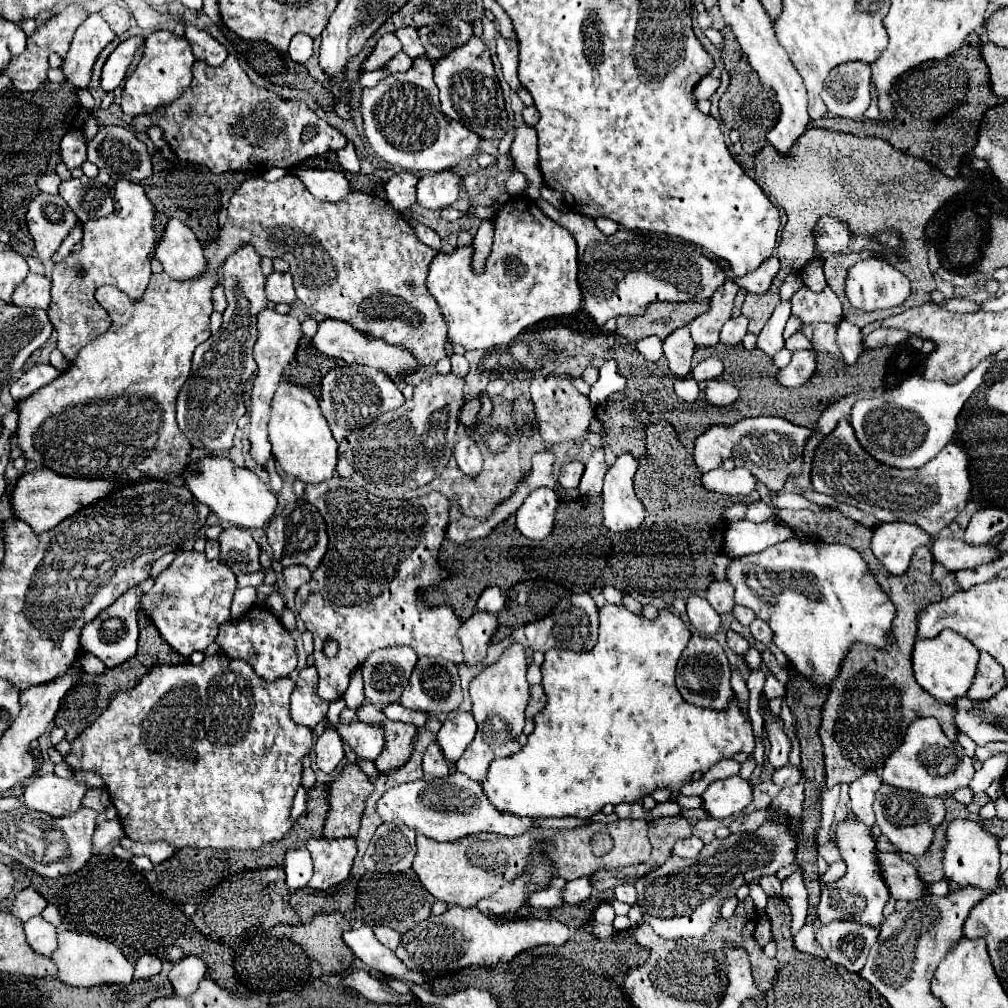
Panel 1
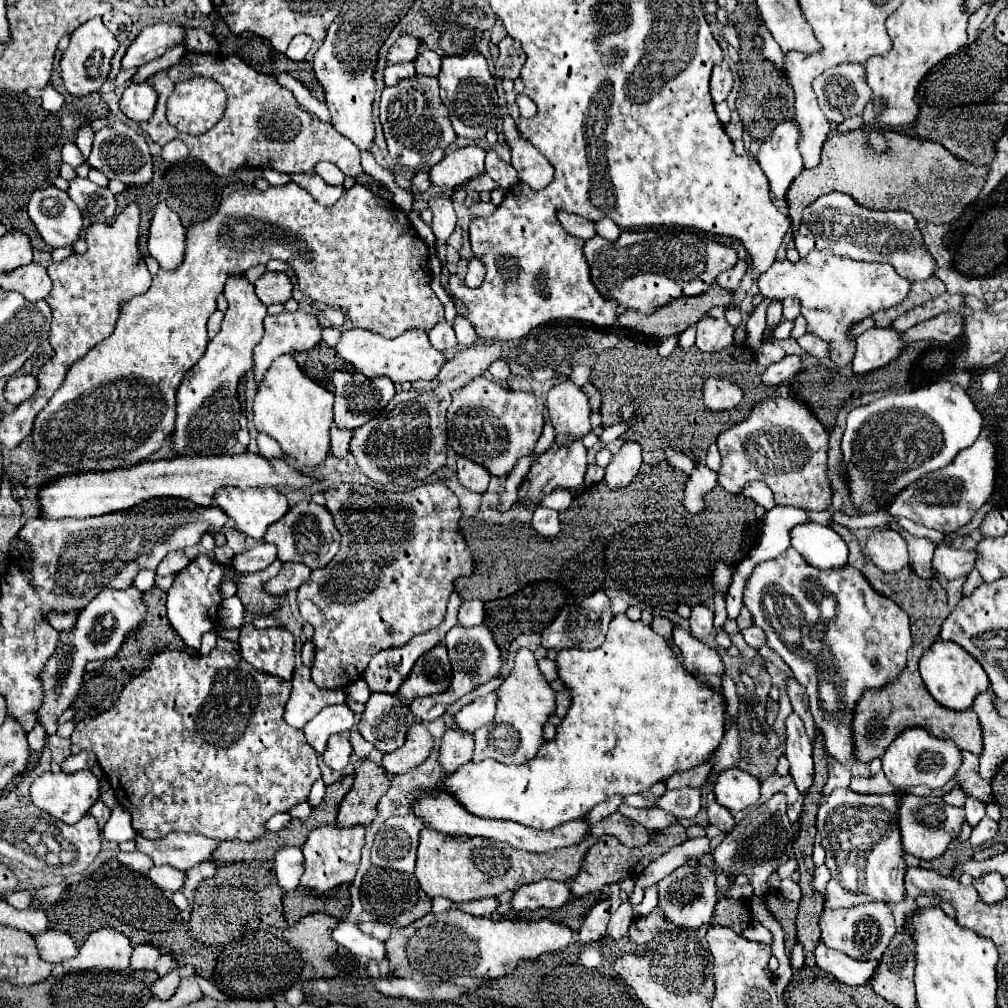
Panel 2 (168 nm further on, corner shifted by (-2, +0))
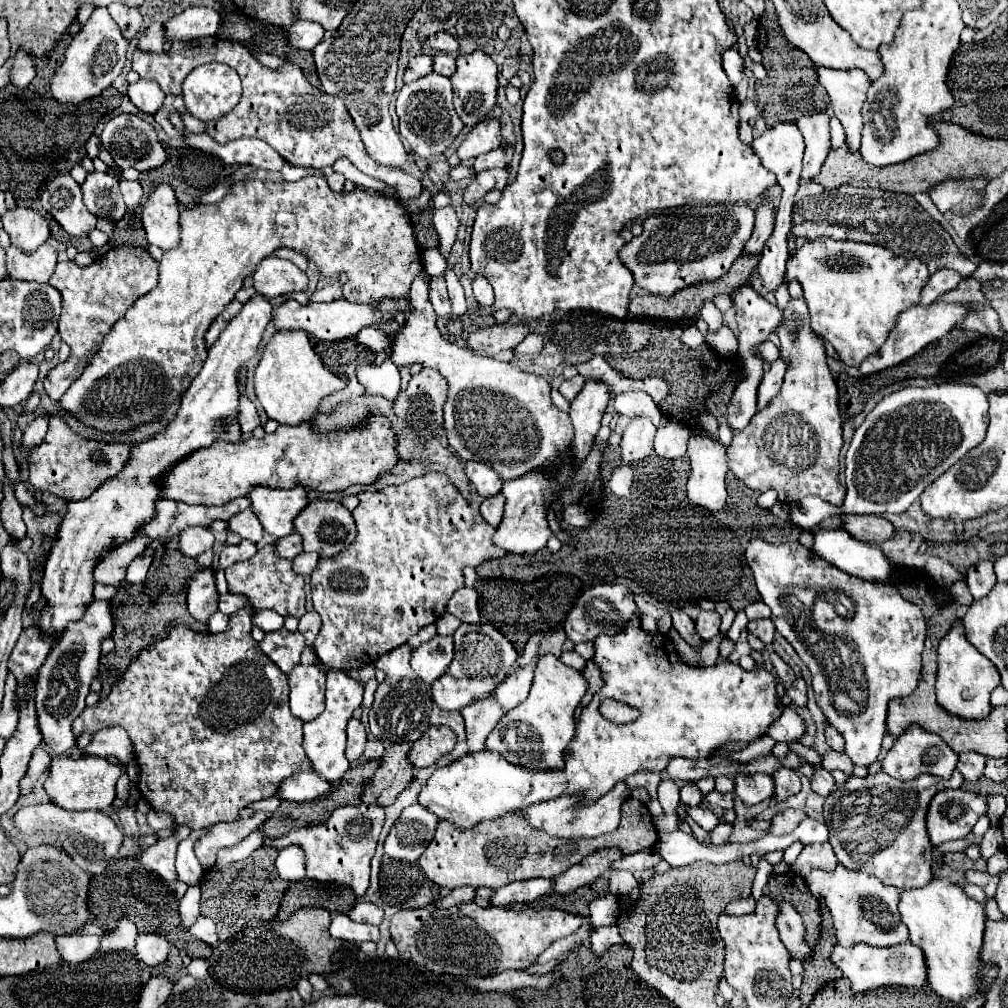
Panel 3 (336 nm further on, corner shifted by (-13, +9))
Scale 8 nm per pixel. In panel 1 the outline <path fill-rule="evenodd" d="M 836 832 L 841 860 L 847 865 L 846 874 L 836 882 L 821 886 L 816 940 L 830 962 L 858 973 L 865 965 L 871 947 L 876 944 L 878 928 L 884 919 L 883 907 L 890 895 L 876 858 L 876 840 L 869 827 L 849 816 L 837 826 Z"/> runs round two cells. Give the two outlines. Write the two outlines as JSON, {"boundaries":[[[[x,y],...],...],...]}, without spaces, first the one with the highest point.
{"boundaries":[[[[849,816],[839,824],[836,832],[841,860],[847,865],[846,874],[836,882],[821,886],[817,905],[817,924],[847,920],[878,929],[884,919],[883,907],[890,899],[890,895],[880,872],[880,863],[876,858],[876,840],[872,837],[869,827],[864,826],[853,816]]],[[[833,921],[815,924],[815,927],[816,940],[827,959],[857,973],[865,965],[869,951],[879,936],[878,929],[856,921]]]]}

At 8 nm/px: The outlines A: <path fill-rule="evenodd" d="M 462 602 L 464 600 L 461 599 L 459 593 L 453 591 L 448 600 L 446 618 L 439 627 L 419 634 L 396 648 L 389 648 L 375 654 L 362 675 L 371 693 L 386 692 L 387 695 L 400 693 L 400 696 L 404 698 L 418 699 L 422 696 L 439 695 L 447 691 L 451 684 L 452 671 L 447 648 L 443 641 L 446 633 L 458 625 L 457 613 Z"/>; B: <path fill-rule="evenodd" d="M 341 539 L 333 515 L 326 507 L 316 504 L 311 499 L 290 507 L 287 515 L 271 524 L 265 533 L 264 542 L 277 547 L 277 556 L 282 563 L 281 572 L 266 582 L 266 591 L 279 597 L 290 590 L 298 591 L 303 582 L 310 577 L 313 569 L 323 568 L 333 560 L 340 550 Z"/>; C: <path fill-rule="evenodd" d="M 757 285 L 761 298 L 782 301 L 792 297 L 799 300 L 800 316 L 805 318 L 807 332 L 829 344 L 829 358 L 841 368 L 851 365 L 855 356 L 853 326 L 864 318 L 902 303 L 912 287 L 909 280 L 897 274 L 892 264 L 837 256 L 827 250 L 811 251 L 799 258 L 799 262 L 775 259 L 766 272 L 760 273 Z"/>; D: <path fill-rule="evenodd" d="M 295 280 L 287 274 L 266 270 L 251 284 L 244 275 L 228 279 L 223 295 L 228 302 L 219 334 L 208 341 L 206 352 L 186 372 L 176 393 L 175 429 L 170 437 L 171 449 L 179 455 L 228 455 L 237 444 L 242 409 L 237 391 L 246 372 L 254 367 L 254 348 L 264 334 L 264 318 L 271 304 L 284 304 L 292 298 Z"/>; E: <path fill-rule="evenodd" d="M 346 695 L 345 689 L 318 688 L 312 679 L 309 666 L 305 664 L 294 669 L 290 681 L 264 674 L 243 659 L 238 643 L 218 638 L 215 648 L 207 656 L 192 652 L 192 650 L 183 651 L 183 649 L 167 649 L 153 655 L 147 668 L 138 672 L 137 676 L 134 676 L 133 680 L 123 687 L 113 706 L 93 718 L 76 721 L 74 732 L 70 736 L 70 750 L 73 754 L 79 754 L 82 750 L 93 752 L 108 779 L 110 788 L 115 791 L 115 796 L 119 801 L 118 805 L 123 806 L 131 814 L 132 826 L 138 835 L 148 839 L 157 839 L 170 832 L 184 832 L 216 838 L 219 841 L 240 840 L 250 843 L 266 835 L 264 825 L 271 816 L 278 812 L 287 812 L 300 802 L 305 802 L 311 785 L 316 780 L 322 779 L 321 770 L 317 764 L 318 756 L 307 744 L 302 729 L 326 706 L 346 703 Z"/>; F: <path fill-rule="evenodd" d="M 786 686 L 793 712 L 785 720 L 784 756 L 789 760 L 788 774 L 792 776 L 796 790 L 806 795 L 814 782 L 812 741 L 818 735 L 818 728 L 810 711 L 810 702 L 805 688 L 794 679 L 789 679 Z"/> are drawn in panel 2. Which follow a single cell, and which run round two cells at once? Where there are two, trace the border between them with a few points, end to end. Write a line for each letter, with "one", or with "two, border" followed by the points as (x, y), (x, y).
A: two, border (442, 642), (436, 643), (417, 659), (409, 674), (400, 683), (398, 692)
B: two, border (282, 563), (289, 560), (298, 561), (304, 563), (311, 570)
C: one
D: two, border (254, 284), (256, 297), (266, 307)
E: two, border (290, 681), (290, 691), (283, 707), (282, 717), (292, 727), (301, 729)
F: two, border (793, 712), (803, 722), (804, 730), (811, 741)

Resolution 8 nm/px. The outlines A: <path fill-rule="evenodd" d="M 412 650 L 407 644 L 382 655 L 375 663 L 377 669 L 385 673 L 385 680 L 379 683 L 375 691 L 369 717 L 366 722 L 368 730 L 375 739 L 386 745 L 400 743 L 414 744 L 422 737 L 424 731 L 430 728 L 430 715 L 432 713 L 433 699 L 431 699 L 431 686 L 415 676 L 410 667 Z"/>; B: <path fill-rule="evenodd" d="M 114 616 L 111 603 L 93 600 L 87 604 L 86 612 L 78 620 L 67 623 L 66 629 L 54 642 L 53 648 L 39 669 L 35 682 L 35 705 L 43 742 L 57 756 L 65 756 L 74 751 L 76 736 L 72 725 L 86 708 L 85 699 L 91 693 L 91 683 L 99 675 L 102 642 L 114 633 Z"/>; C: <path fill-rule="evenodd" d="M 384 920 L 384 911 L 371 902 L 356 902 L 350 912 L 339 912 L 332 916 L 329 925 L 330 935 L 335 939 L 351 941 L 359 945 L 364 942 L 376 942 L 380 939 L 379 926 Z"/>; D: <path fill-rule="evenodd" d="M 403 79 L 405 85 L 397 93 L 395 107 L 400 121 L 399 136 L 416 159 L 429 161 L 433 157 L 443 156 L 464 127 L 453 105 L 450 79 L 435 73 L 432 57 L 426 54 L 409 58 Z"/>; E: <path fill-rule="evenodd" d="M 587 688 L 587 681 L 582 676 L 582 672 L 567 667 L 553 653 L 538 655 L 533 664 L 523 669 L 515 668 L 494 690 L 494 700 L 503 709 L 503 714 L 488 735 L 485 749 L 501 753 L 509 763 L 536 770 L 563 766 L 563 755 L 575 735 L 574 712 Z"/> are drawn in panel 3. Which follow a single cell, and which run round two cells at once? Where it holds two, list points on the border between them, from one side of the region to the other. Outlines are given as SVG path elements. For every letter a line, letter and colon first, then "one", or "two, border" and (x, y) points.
A: one
B: one
C: two, border (347, 912), (353, 920), (368, 922), (378, 926)
D: two, border (433, 70), (419, 77), (405, 84)
E: two, border (534, 663), (531, 683), (525, 698), (503, 713)

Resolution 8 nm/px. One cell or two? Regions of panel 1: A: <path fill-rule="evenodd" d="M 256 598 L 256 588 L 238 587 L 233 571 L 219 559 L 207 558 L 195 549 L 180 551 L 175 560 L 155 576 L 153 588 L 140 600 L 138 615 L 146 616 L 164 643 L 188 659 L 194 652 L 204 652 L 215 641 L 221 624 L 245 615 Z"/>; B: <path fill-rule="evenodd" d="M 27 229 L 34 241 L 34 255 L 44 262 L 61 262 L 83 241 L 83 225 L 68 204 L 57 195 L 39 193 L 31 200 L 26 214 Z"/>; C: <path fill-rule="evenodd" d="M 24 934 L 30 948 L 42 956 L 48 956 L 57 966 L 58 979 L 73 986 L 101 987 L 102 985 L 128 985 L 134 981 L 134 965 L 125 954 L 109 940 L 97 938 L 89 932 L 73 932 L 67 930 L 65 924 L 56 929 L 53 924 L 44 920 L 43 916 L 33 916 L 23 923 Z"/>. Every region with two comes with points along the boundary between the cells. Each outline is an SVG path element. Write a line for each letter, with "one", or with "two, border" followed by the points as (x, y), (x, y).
A: two, border (238, 587), (234, 590), (230, 603), (230, 616), (232, 618)
B: two, border (77, 220), (62, 240), (61, 246), (52, 256), (52, 260)
C: two, border (58, 929), (57, 947), (50, 957)

